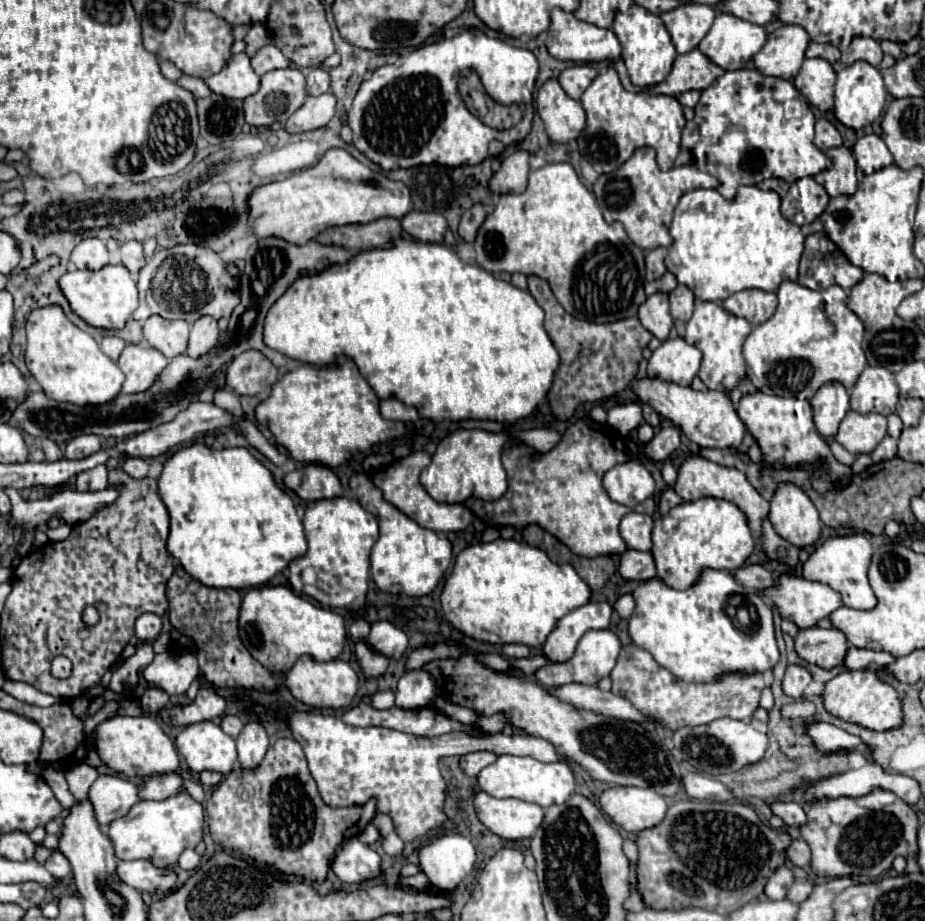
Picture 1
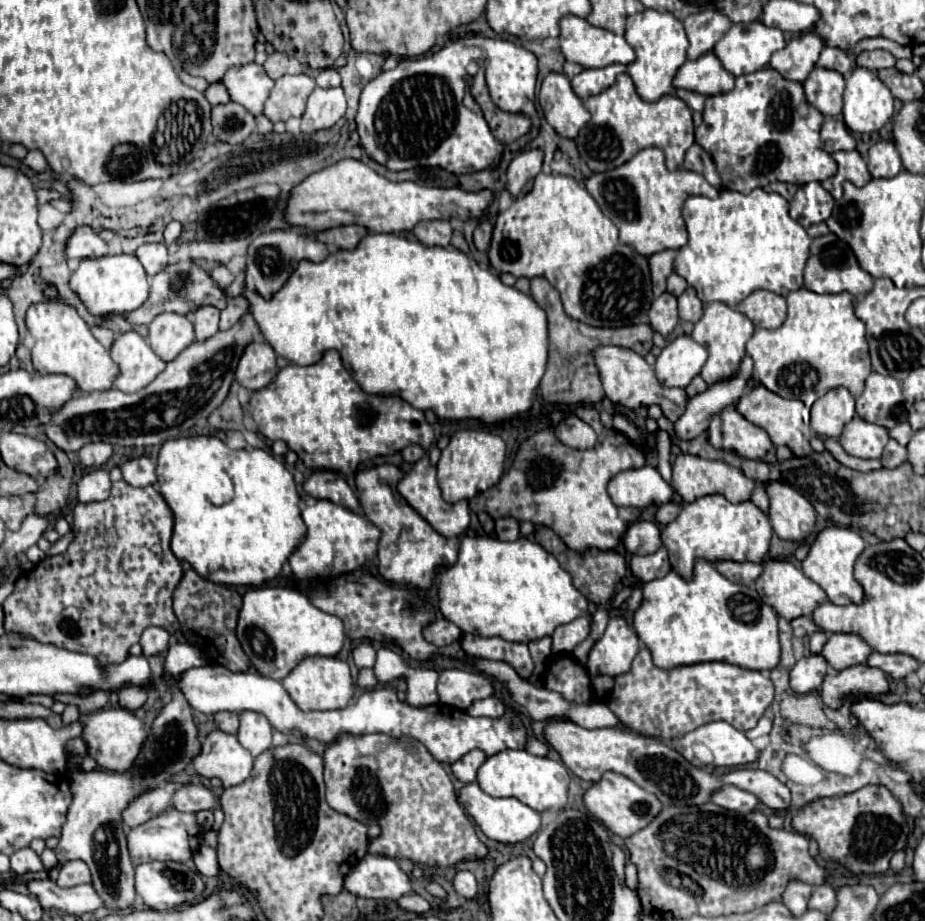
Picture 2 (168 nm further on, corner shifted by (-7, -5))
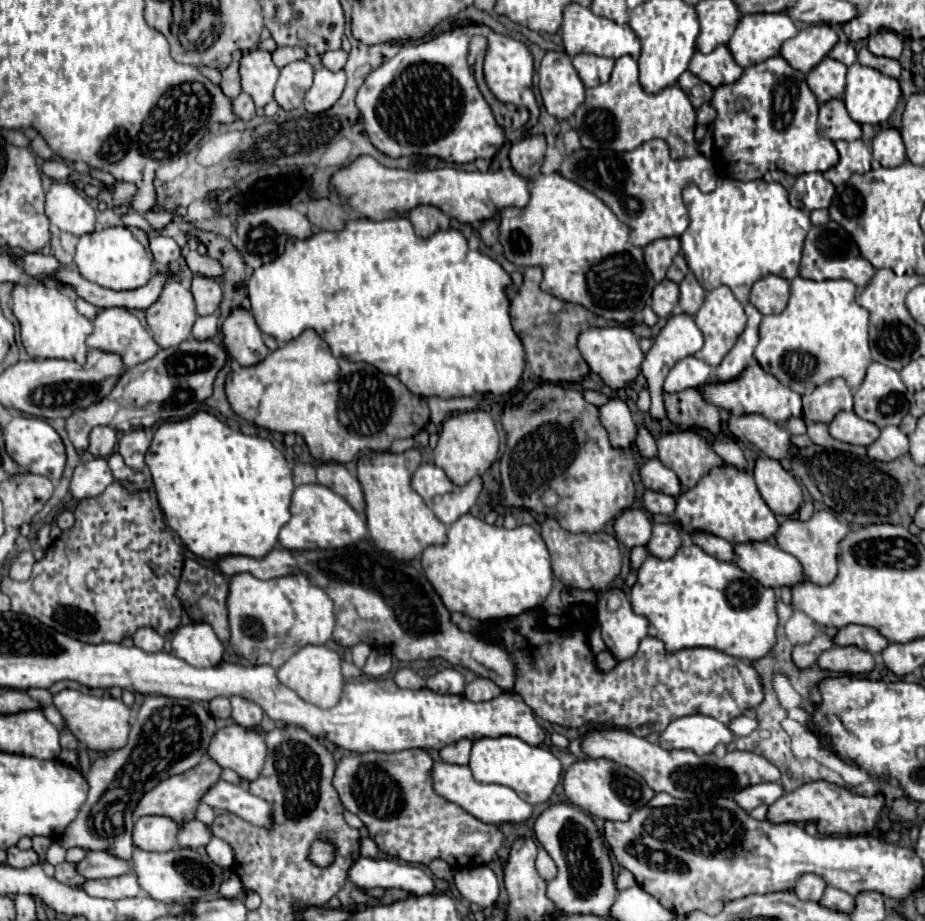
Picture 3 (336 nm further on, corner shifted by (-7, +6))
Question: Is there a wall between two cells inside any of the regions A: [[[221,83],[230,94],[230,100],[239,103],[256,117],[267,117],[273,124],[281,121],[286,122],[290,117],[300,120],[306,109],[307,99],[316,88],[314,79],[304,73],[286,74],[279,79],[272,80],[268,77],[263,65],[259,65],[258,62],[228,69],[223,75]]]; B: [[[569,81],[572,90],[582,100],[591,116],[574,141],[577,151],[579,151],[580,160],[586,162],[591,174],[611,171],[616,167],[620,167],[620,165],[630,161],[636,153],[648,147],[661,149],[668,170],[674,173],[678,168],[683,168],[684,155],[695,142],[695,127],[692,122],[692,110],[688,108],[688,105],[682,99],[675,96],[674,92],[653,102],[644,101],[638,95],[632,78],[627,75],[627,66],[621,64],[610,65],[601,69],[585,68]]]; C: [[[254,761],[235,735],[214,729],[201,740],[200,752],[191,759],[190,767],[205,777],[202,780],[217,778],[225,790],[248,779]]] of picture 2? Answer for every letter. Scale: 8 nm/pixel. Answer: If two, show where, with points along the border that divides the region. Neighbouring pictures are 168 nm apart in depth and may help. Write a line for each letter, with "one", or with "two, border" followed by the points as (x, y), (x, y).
A: two, border (275, 80), (267, 99), (263, 103), (262, 115)
B: two, border (626, 72), (620, 72), (610, 86), (583, 102)
C: one

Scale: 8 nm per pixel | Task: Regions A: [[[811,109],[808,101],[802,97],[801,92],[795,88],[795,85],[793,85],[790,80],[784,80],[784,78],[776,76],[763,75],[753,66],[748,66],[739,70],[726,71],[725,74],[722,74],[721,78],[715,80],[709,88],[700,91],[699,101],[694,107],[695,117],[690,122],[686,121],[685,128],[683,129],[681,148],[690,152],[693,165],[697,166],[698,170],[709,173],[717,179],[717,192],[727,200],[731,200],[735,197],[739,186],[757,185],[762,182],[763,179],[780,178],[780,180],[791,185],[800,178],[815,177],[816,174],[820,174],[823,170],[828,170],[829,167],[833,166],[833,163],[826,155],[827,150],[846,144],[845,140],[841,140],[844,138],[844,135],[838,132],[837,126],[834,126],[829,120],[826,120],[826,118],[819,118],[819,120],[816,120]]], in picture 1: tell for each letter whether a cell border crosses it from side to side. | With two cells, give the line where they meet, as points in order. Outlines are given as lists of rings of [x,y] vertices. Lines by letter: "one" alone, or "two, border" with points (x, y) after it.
A: two, border (816, 120), (813, 126), (812, 141), (825, 153)

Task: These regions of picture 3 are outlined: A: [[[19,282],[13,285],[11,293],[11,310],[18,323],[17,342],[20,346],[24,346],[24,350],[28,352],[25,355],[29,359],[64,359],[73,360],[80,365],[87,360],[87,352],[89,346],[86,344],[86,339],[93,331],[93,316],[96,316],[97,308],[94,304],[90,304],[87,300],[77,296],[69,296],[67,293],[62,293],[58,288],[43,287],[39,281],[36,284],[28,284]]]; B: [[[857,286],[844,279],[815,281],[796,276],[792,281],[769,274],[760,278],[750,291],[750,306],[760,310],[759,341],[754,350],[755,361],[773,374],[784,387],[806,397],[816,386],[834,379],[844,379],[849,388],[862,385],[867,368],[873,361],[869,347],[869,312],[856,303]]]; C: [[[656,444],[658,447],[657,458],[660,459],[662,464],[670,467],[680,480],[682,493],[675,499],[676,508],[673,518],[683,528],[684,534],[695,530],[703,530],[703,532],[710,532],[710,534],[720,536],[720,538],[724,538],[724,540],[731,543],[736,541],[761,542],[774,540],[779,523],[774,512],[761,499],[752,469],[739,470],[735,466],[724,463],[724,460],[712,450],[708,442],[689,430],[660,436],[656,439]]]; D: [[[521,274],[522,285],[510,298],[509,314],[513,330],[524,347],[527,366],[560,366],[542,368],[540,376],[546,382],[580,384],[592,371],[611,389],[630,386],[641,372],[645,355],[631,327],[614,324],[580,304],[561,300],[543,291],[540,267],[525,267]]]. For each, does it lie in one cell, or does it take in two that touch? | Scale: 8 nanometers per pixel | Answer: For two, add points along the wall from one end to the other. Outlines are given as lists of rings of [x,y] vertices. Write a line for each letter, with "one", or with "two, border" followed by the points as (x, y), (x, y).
A: two, border (74, 296), (75, 308), (91, 320)
B: two, border (790, 281), (789, 297), (785, 308), (779, 313), (769, 313), (760, 316)
C: two, border (723, 463), (712, 467), (692, 487), (682, 490)
D: two, border (613, 324), (590, 326), (577, 336), (577, 350), (589, 370)

